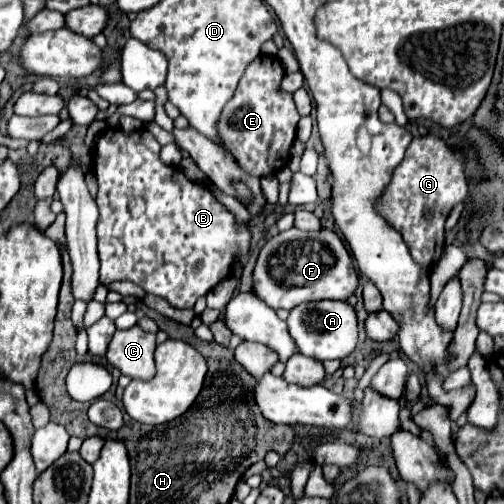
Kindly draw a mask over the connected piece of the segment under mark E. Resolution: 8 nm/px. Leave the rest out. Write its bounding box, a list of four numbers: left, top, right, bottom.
[218,55,300,177]

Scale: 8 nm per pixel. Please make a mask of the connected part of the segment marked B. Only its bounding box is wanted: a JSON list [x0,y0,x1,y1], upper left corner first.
[92,129,250,309]

